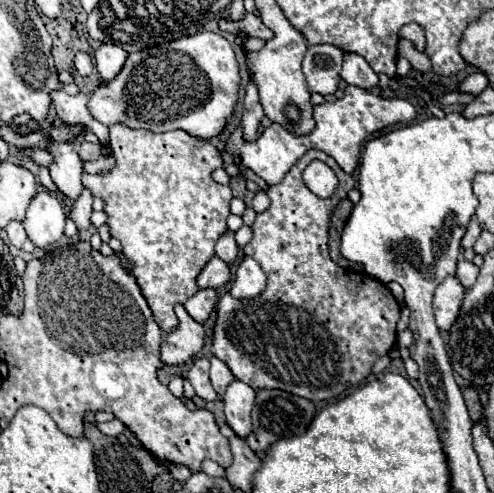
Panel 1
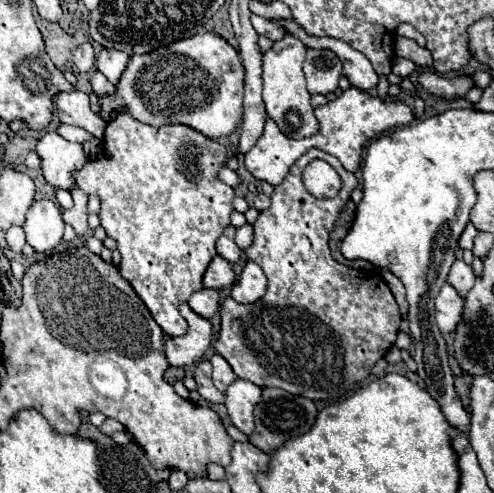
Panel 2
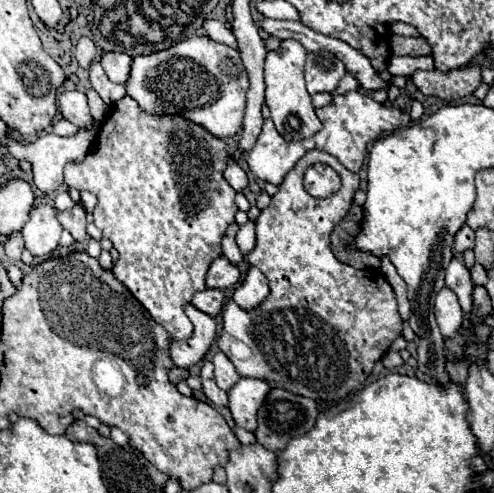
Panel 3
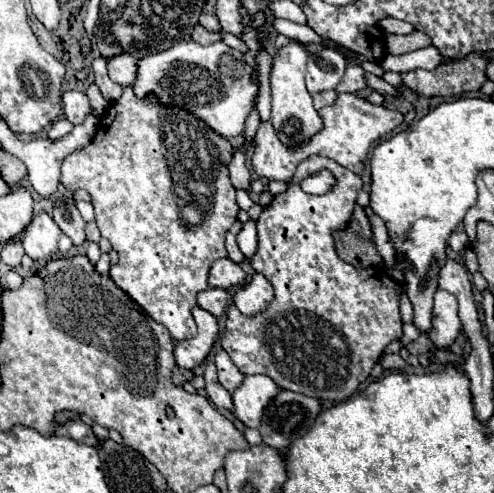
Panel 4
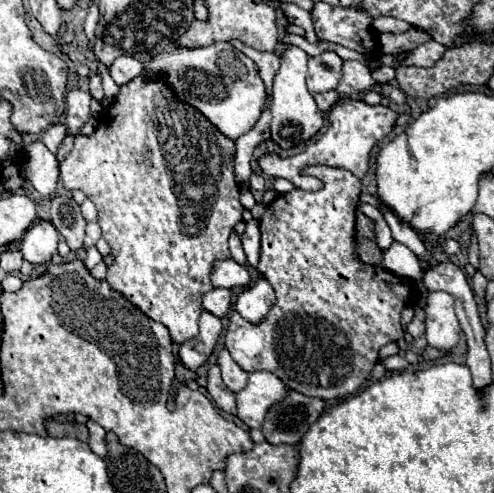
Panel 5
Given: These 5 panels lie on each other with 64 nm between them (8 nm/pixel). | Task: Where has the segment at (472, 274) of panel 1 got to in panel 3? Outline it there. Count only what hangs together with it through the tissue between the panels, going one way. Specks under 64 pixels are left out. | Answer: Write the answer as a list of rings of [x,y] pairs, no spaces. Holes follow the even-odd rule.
[[[452,260],[448,270],[446,270],[446,286],[450,290],[454,290],[454,294],[458,296],[460,300],[460,306],[464,312],[468,312],[468,308],[472,306],[472,300],[470,300],[470,294],[472,294],[472,288],[474,288],[474,282],[472,282],[472,276],[470,276],[470,270],[464,266],[464,262],[460,260]]]

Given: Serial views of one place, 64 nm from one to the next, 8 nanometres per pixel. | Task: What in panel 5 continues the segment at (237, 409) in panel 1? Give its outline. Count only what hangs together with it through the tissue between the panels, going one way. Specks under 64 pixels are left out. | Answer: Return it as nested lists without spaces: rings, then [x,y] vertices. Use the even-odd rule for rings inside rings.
[[[252,372],[244,390],[236,394],[238,418],[248,428],[262,428],[268,408],[284,396],[288,388],[270,372]]]

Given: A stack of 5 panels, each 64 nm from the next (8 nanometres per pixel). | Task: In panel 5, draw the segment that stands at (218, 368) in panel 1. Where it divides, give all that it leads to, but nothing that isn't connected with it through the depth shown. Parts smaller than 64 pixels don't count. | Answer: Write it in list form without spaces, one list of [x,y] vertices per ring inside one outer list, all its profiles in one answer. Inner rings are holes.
[[[222,350],[218,354],[218,366],[222,370],[222,380],[224,380],[226,388],[230,388],[232,392],[240,392],[244,388],[244,384],[248,382],[248,374],[232,360],[228,350]]]

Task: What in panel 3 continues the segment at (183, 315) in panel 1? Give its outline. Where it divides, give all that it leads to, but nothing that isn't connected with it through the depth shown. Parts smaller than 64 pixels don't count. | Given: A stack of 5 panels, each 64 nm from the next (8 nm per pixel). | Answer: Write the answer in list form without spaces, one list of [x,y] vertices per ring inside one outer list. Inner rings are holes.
[[[188,304],[184,308],[184,312],[190,318],[190,322],[194,324],[194,332],[186,340],[170,342],[170,358],[172,358],[174,366],[178,366],[178,368],[190,368],[190,366],[198,364],[204,358],[204,354],[208,352],[208,348],[216,336],[216,322],[208,314],[196,310],[192,304]]]

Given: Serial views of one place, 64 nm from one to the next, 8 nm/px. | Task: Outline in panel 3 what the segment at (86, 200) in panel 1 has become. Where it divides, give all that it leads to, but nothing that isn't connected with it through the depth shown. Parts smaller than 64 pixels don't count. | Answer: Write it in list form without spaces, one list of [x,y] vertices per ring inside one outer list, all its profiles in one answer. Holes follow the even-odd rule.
[[[76,198],[76,204],[72,210],[68,212],[58,212],[58,220],[60,224],[76,238],[76,240],[86,240],[88,234],[86,234],[86,212],[80,204],[80,198]]]

